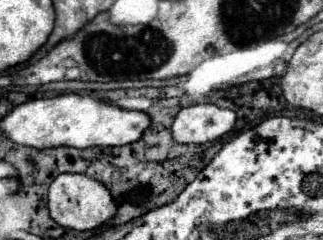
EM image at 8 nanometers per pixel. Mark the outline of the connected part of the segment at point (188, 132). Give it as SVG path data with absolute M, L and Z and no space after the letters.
M212 103L190 105L180 109L172 123L172 137L176 143L206 143L218 140L236 123L236 113L220 109Z

